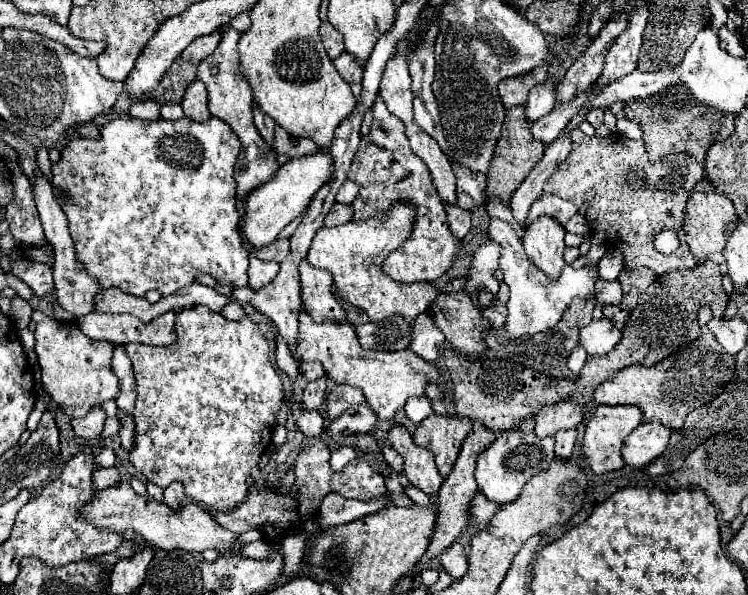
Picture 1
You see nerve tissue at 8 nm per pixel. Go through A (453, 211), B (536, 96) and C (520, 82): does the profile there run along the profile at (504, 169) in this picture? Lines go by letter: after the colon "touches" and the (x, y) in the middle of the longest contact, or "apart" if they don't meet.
A: apart
B: touches (525, 115)
C: touches (514, 106)

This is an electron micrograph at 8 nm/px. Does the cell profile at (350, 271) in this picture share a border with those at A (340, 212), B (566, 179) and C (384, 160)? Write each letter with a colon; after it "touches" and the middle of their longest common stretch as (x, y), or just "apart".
A: touches (336, 225)
B: apart
C: touches (399, 245)

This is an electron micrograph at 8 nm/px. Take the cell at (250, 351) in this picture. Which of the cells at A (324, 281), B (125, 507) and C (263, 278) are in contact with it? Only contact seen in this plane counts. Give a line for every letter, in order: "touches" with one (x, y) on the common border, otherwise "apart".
A: apart
B: touches (202, 505)
C: apart

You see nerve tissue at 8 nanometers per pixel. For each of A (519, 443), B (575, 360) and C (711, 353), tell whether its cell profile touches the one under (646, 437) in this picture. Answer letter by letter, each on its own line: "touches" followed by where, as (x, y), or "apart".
A: apart
B: apart
C: touches (660, 423)

